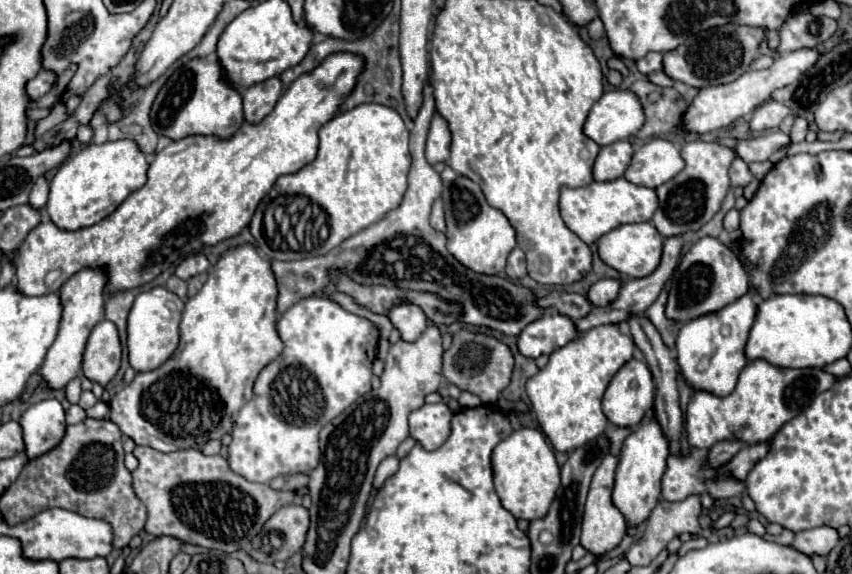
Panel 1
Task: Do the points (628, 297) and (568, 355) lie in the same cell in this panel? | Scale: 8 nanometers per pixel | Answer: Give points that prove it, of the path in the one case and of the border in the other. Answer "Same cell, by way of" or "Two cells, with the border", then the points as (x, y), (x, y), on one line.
Two cells, with the border (579, 334), (589, 331), (590, 329), (592, 329), (592, 327), (605, 326), (605, 324), (618, 324)

